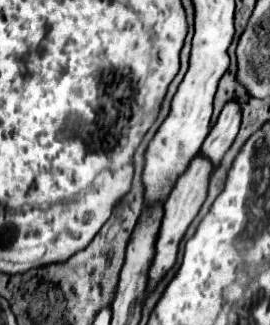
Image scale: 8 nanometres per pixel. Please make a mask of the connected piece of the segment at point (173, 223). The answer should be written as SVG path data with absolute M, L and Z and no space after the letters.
M199 154L191 160L187 172L177 180L171 196L167 198L167 202L163 204L163 220L161 220L161 228L157 234L157 242L155 242L155 256L149 268L149 280L147 280L147 294L153 292L157 288L157 284L165 278L165 274L175 266L177 262L177 252L179 252L179 242L185 236L189 224L193 222L193 218L199 214L201 204L207 198L207 184L209 184L209 176L211 176L213 166L209 164L207 158L199 158Z

